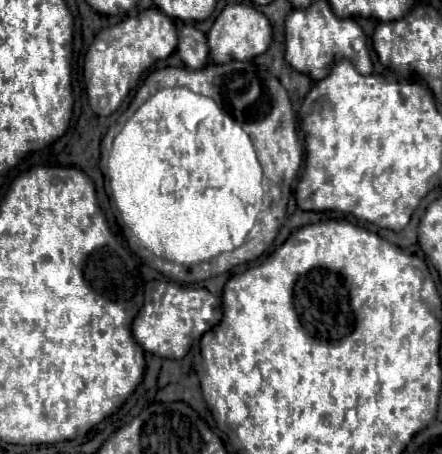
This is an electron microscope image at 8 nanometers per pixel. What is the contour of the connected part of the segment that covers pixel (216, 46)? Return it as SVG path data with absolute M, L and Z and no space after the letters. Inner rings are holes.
M228 4L212 24L208 32L210 58L216 64L228 64L230 60L250 60L262 52L266 52L272 40L272 28L268 18L248 4Z

